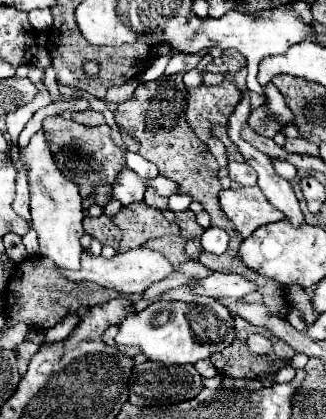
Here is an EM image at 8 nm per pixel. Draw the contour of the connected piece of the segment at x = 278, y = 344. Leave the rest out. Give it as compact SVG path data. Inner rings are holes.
M233 314L233 320L235 320L235 340L223 352L211 356L211 362L219 374L231 376L231 378L263 378L265 374L275 372L283 364L283 360L293 358L295 350L285 340L275 336L271 338L271 342L275 344L275 350L273 350L275 360L259 360L259 356L257 358L251 356L247 352L245 340L251 334L251 330L255 330L255 326L235 314Z

